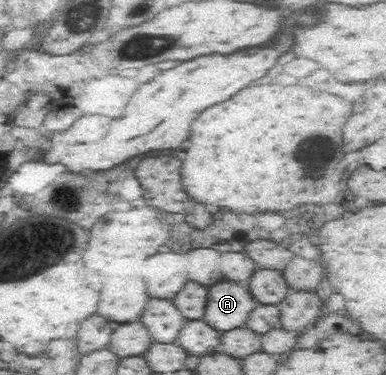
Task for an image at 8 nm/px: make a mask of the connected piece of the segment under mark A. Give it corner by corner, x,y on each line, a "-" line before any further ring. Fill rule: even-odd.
213,283
207,286
207,307
205,307
205,323
219,331
229,331
245,325
251,309
257,307
251,293
239,283

